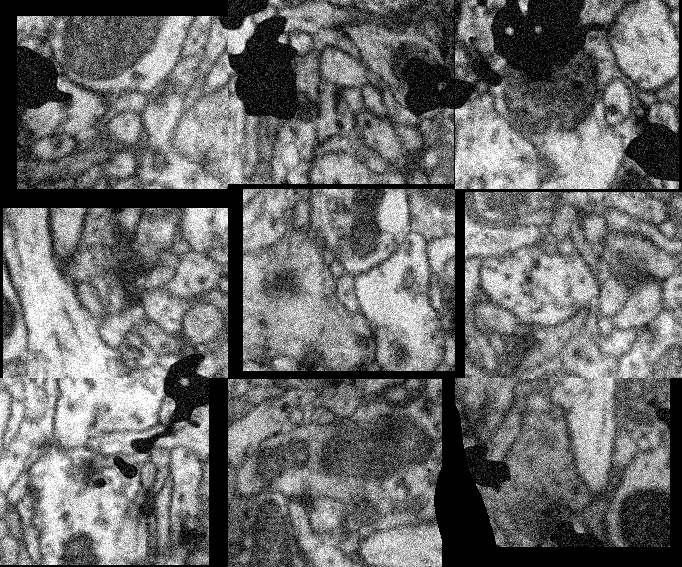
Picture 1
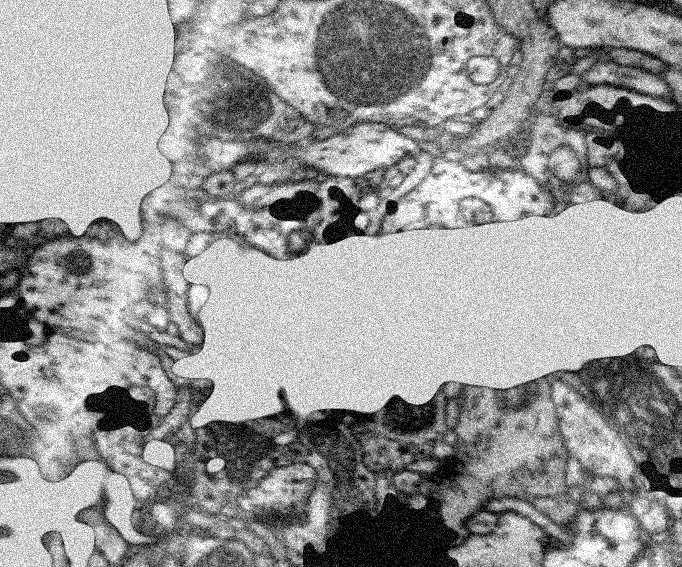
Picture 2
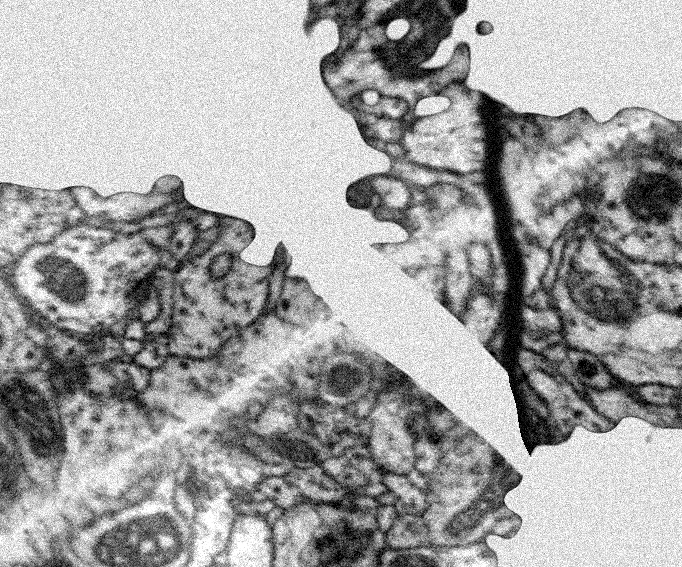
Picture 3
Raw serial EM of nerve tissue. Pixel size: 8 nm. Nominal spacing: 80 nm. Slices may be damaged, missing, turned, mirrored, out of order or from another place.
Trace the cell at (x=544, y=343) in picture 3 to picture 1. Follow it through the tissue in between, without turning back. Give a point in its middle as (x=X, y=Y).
(x=161, y=164)

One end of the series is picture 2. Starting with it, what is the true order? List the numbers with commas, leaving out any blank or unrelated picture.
2, 1, 3

